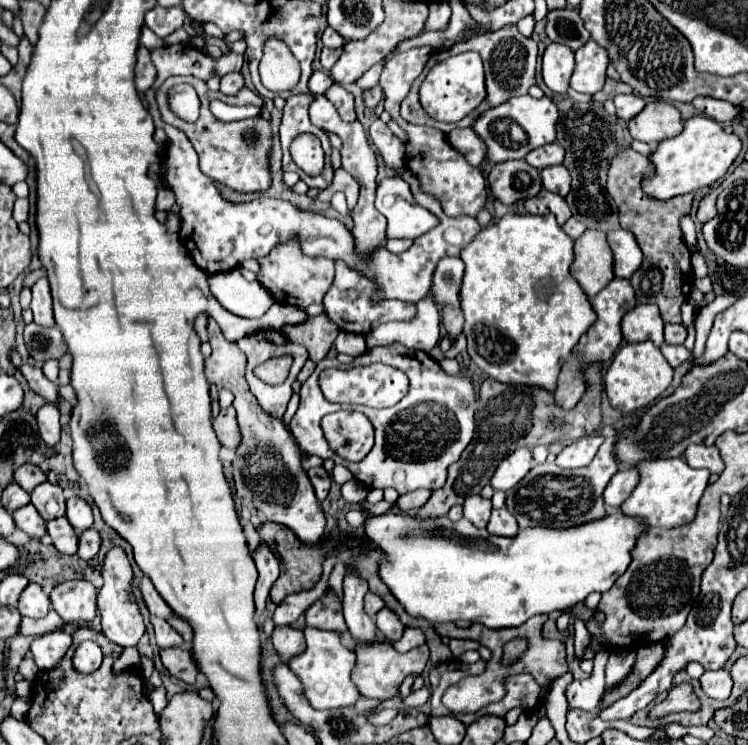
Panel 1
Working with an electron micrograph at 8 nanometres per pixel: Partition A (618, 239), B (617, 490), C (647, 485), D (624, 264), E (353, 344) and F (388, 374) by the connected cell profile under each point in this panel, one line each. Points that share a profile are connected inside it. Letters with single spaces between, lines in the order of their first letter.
A D
B
C
E
F

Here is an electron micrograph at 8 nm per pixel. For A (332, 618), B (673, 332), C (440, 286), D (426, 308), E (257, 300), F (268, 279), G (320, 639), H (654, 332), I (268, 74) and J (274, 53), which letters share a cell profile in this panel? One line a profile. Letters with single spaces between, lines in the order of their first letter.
A
B
C
D
E
F
G
H
I J

